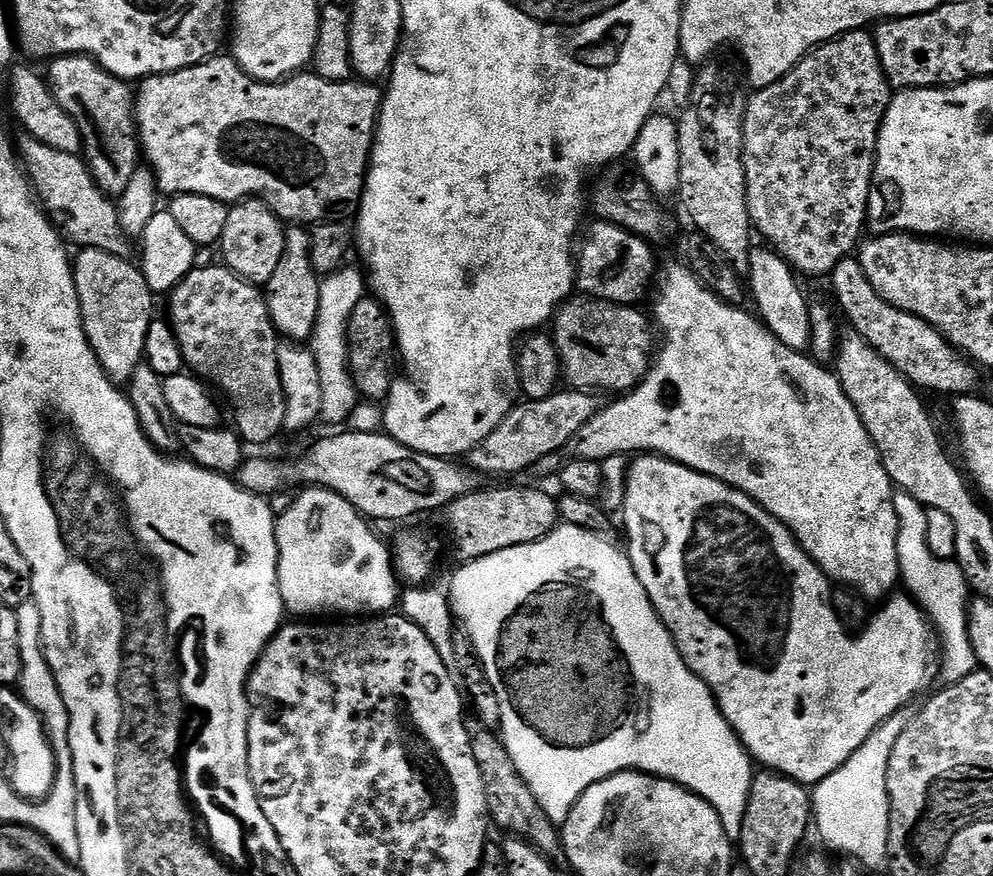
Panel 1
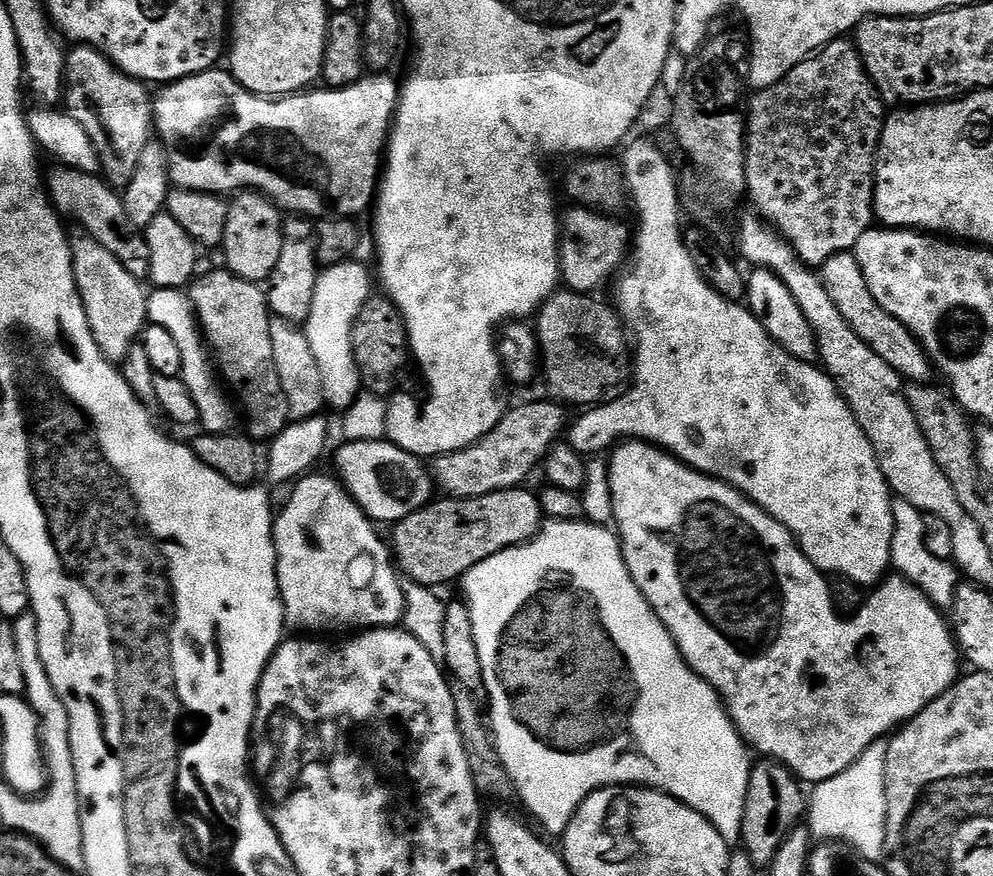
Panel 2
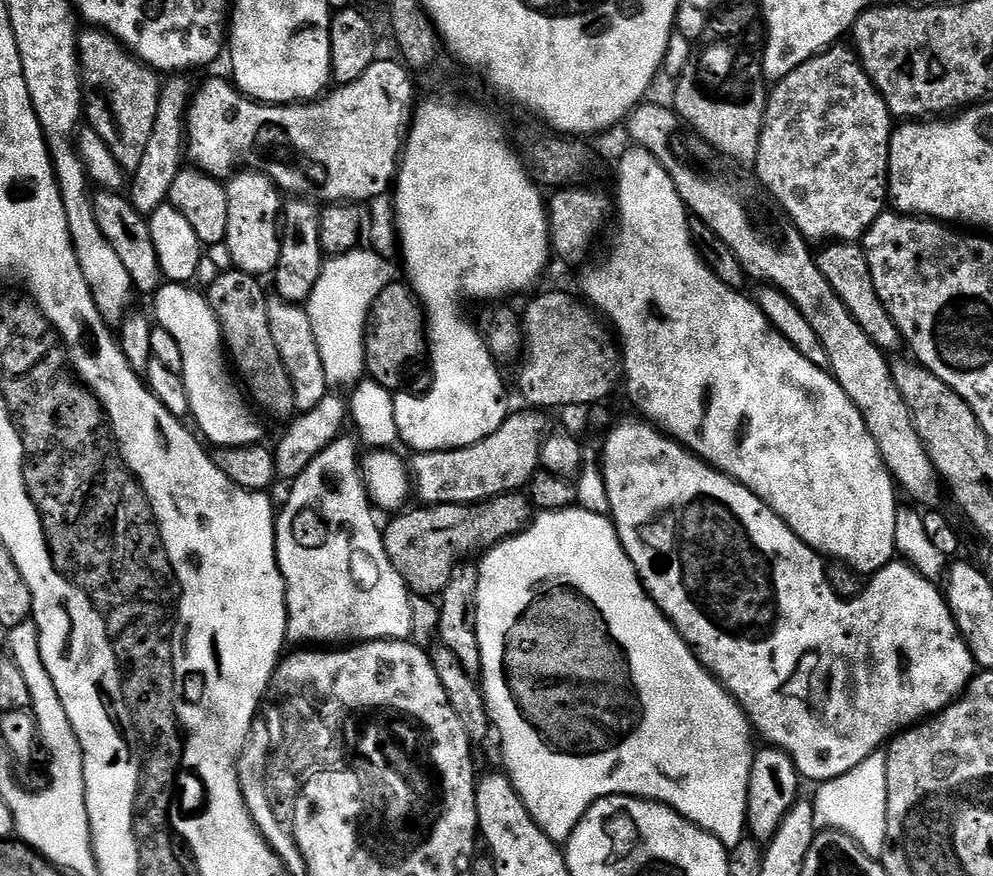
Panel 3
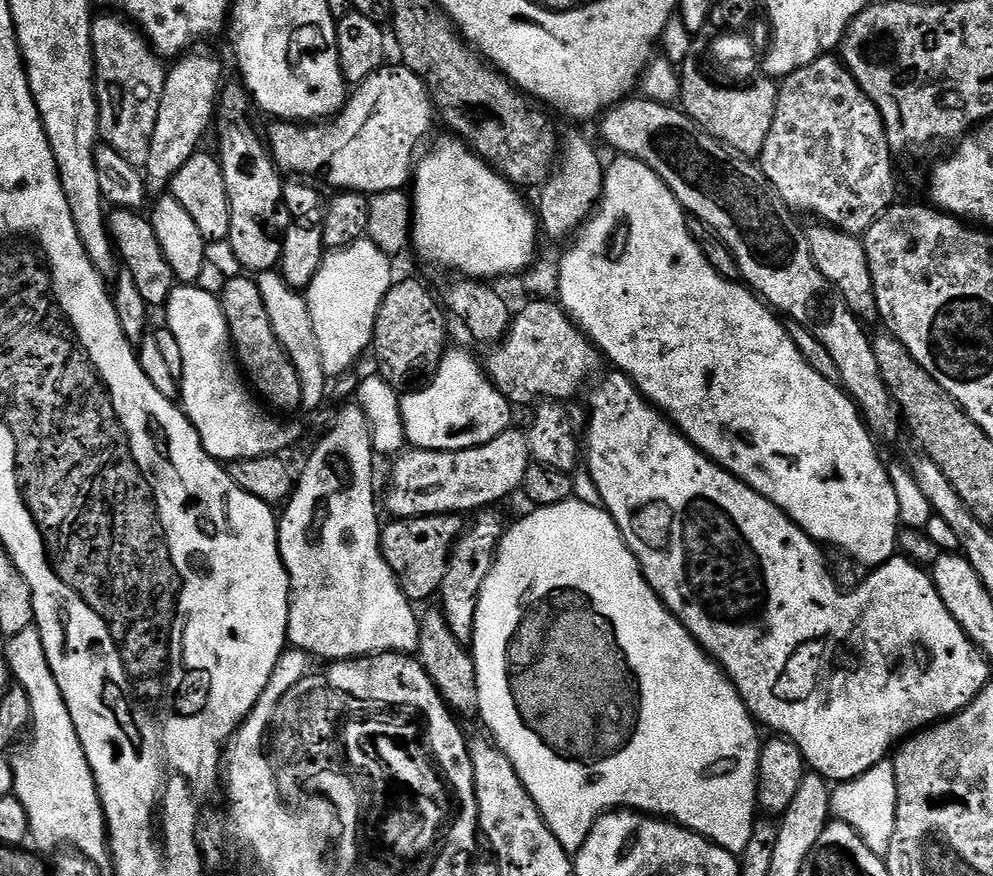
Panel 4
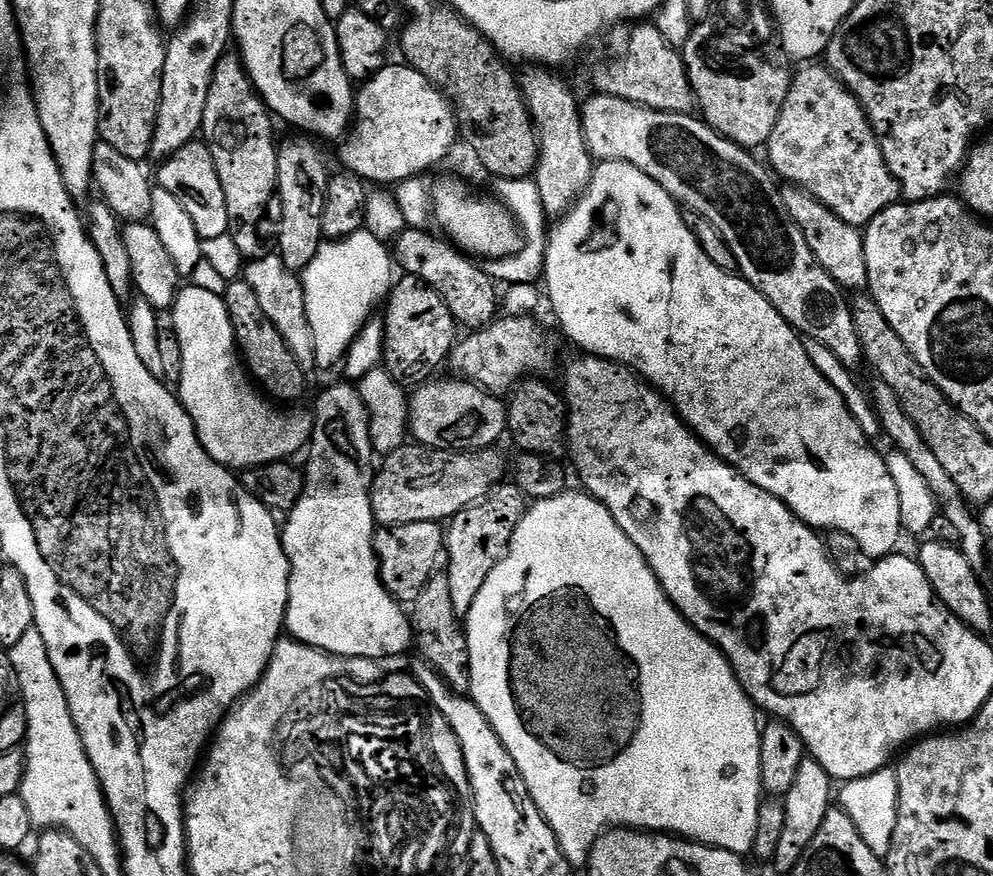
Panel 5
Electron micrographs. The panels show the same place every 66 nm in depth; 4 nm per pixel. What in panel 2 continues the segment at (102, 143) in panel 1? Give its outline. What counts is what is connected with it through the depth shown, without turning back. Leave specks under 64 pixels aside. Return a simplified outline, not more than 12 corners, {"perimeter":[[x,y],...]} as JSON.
{"perimeter":[[87,46],[67,53],[68,104],[93,100],[108,140],[135,162],[147,149],[150,94]]}

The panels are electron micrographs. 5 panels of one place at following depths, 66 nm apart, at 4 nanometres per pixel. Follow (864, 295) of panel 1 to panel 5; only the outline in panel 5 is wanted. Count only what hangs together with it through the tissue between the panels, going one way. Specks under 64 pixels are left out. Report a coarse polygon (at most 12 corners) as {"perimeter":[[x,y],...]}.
{"perimeter":[[798,187],[780,201],[822,270],[867,289],[863,231]]}

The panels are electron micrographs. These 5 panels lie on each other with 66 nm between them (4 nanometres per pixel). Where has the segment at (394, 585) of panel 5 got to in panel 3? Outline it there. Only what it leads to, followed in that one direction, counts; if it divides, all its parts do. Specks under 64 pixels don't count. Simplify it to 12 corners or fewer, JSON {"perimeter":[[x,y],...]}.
{"perimeter":[[523,491],[416,506],[383,529],[409,593],[443,592],[471,548],[534,519]]}

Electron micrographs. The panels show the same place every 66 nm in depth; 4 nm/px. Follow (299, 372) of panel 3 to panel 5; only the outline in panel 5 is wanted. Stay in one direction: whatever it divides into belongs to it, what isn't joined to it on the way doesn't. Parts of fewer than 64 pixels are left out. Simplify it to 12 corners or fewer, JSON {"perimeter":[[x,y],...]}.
{"perimeter":[[278,254],[242,278],[300,369],[318,363],[301,277]]}

